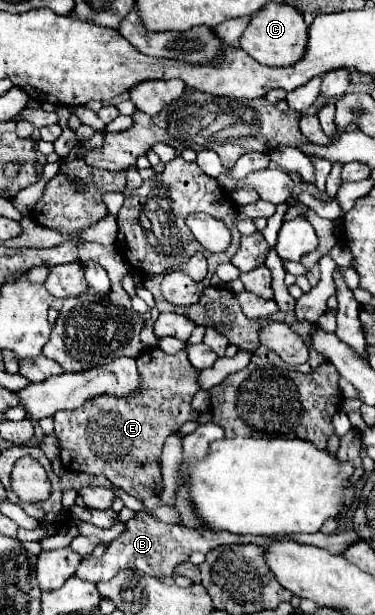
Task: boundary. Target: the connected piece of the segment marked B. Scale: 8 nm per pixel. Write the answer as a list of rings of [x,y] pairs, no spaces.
[[[138,513],[136,519],[128,521],[128,529],[114,539],[108,547],[106,553],[100,559],[94,557],[86,557],[76,575],[98,583],[98,581],[108,581],[114,575],[118,575],[124,569],[140,569],[148,575],[156,575],[156,573],[164,573],[164,575],[172,575],[172,569],[186,561],[188,553],[192,551],[202,551],[208,553],[210,549],[218,547],[218,545],[228,545],[228,543],[256,543],[256,545],[264,545],[266,537],[254,537],[254,535],[232,535],[226,531],[194,531],[194,529],[186,529],[180,525],[166,525],[162,521],[156,521],[154,517],[150,517],[148,513]]]

